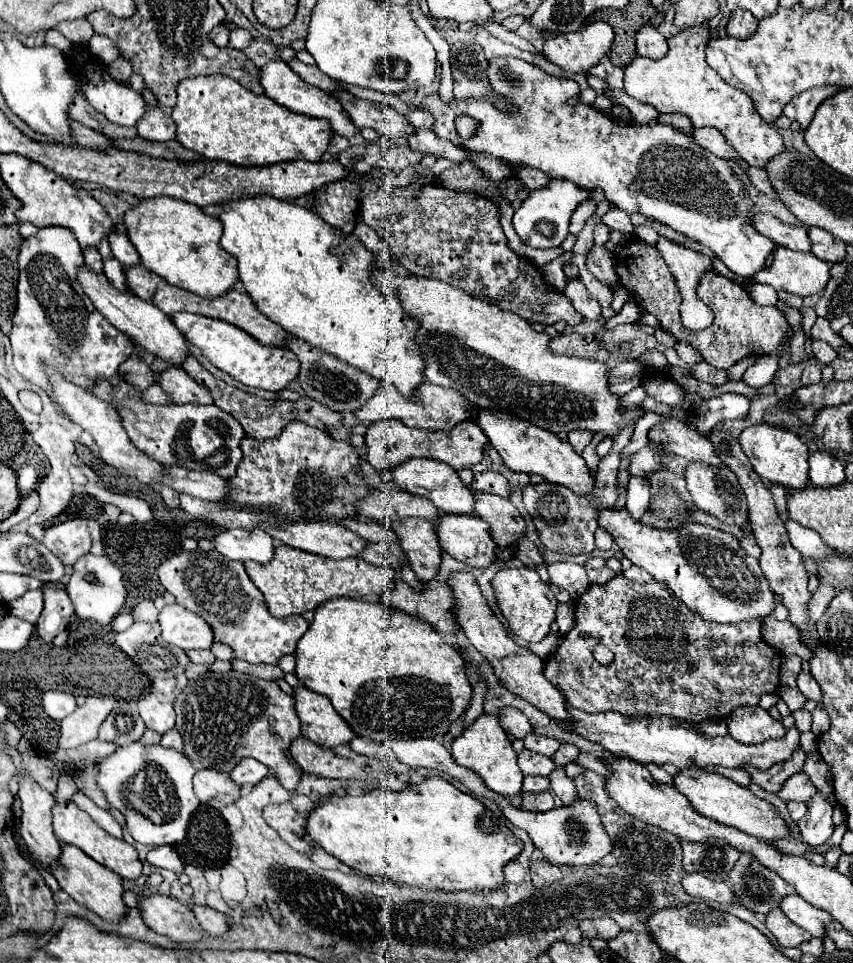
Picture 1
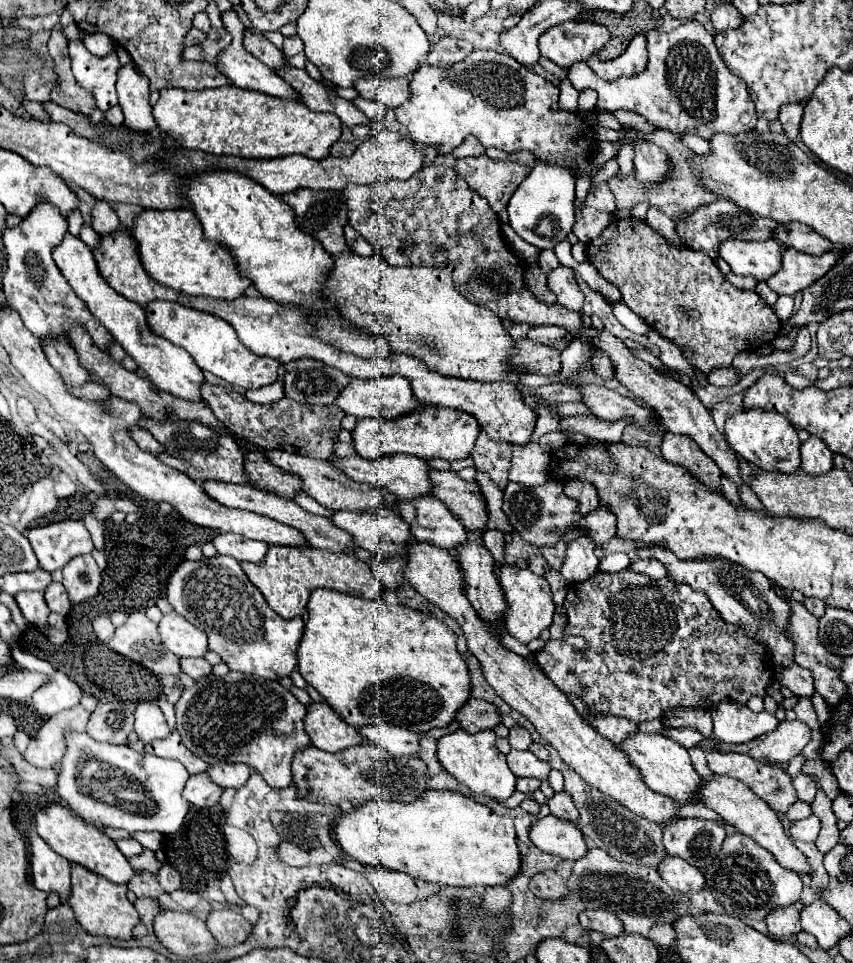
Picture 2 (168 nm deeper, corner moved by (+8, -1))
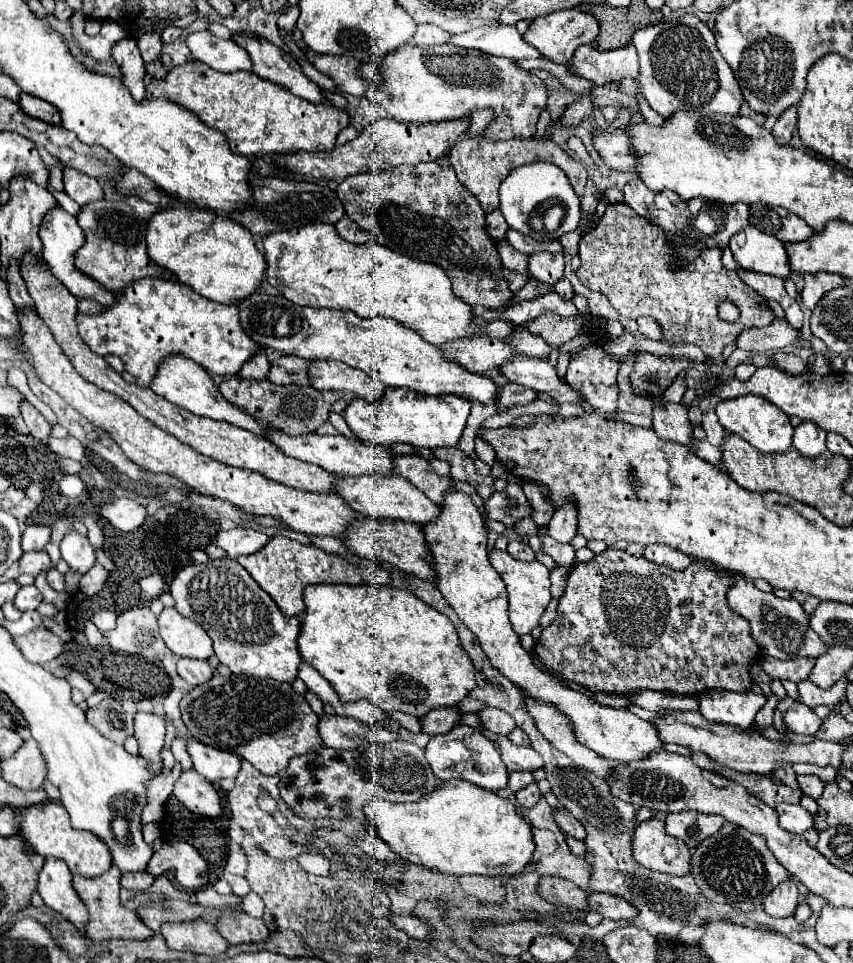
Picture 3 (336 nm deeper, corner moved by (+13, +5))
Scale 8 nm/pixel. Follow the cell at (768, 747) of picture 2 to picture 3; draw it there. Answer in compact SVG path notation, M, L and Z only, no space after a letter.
M793 702L789 706L789 710L783 716L787 728L795 734L803 734L803 736L813 736L819 726L823 724L823 718L819 718L809 706L801 704L801 702Z

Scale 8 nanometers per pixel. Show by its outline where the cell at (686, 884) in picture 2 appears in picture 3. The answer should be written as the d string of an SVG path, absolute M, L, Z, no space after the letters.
M653 816L635 826L631 846L633 858L649 870L683 876L691 868L691 850L683 840L667 834L661 816Z

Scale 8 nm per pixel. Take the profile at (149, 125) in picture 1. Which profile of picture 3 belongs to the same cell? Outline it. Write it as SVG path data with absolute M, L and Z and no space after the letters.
M123 38L117 42L111 50L115 62L123 70L123 84L131 90L133 98L139 102L145 98L145 86L143 86L143 76L145 76L145 62L139 54L139 48L135 46L135 40Z

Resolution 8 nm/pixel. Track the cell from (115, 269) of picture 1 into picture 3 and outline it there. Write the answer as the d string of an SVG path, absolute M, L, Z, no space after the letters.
M51 184L47 186L47 190L53 194L53 198L55 198L55 200L57 200L57 202L59 202L59 204L69 212L69 214L73 214L73 216L75 216L75 214L79 212L79 204L77 204L77 202L73 202L67 194L63 194L61 190L55 190Z

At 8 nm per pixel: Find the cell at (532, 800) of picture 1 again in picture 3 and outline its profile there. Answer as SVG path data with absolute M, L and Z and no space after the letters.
M531 782L531 784L525 786L523 790L519 790L515 796L517 796L517 802L519 802L521 806L533 808L533 806L539 802L541 792L539 792L539 788L537 788L537 782Z

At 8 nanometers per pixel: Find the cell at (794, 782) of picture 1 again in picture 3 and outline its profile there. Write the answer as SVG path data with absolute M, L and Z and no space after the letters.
M815 774L799 776L799 778L797 778L797 782L799 782L799 786L801 786L803 794L807 794L807 796L811 796L811 798L815 798L815 800L823 794L825 782L823 782L819 776L815 776Z

